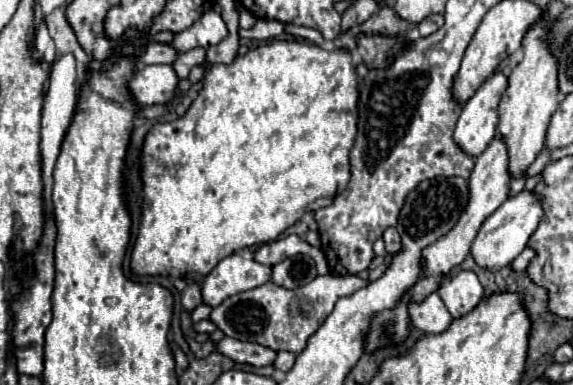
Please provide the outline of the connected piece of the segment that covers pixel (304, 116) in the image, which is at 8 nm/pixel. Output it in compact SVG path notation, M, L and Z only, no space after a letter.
M274 40L248 50L244 56L234 58L230 66L212 66L204 78L204 88L198 92L198 98L192 102L188 112L174 122L156 124L144 140L142 172L140 172L144 182L144 204L142 204L142 222L138 228L138 238L132 250L132 262L130 262L132 270L140 276L146 274L182 276L192 278L194 282L200 284L202 278L222 258L230 256L232 252L276 240L306 212L314 212L318 208L328 206L342 190L346 190L346 182L350 180L348 154L356 138L356 128L358 128L358 74L350 50L326 52L324 48L310 42Z

